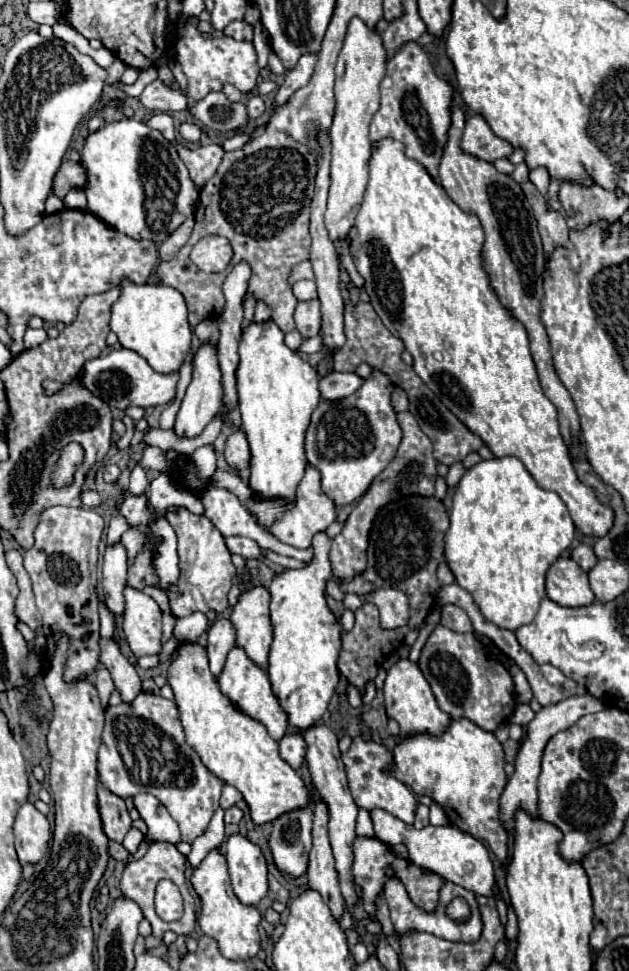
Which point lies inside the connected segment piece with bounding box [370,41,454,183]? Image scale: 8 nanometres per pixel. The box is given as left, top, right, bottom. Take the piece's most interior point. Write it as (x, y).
(415, 107)

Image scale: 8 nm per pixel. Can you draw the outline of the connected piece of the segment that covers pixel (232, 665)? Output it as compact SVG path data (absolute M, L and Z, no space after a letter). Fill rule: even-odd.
M234 647L228 653L224 671L222 671L220 679L218 679L218 685L220 685L222 695L226 695L230 699L230 705L236 707L238 711L242 711L244 715L256 719L258 723L262 723L274 741L280 741L286 735L286 731L288 731L288 717L286 717L286 713L282 711L278 699L272 693L272 685L270 685L268 675L264 673L264 669L254 665L240 647Z

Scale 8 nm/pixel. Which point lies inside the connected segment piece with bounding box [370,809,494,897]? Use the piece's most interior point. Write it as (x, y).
(458, 857)

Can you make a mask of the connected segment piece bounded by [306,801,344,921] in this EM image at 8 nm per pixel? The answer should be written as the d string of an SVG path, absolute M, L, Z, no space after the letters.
M322 801L314 807L314 823L312 823L312 839L314 847L310 851L308 863L308 887L318 891L334 917L340 921L344 915L344 897L338 887L338 873L334 869L334 855L328 841L328 809Z

